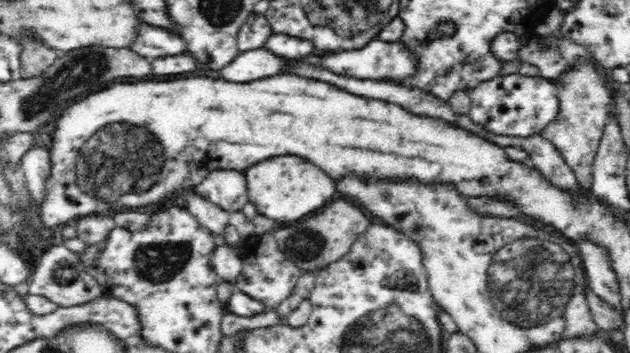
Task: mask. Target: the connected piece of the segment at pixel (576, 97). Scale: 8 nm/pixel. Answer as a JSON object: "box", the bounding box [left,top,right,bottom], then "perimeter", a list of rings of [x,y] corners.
{"box":[540,65,614,189],"perimeter":[[[579,65],[565,73],[558,83],[554,83],[560,101],[560,112],[540,135],[561,153],[561,158],[569,165],[579,188],[589,189],[592,185],[593,161],[603,136],[605,120],[613,111],[614,98],[606,81],[599,78],[593,65]]]}

